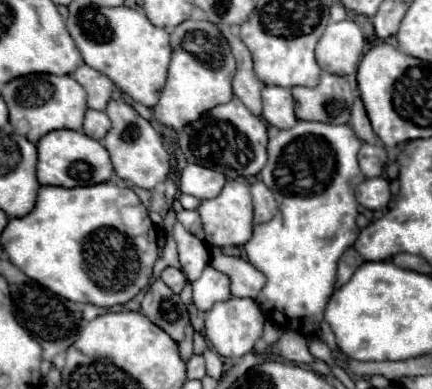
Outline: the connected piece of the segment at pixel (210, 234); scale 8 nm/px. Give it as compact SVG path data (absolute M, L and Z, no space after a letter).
M229 179L221 191L219 197L215 199L207 199L201 201L199 205L199 215L203 221L203 229L205 229L205 241L209 245L245 245L251 239L253 233L253 199L249 193L249 183L245 179Z

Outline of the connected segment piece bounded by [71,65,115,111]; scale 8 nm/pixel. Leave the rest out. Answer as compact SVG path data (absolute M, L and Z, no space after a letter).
M81 65L71 77L87 91L87 105L91 109L103 111L107 107L107 103L111 101L111 93L115 89L115 83L109 77L91 69L89 65Z

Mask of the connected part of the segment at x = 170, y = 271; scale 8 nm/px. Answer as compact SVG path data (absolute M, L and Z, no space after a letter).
M167 267L163 273L161 273L161 281L173 291L173 293L181 293L183 285L185 285L185 275L175 269L175 267Z

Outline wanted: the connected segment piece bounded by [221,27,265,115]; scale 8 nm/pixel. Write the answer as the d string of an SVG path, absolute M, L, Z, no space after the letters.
M221 27L223 37L229 41L233 57L237 61L237 71L233 77L233 95L241 99L241 103L255 115L261 115L261 89L265 87L257 75L253 73L253 59L249 49L245 49L243 41L229 27Z

